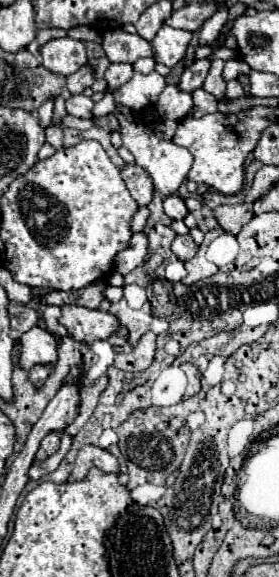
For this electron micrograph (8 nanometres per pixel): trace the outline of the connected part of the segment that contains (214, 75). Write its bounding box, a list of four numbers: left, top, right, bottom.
[203,59,227,101]

